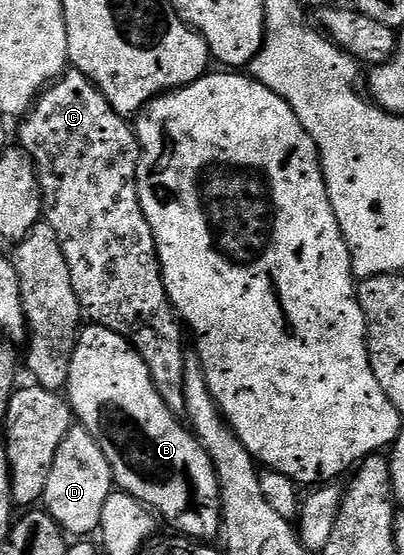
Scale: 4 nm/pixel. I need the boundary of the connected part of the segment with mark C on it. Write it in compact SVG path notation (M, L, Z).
M74 67L68 68L58 81L51 82L39 94L21 124L18 144L35 160L39 187L43 191L43 217L46 225L57 231L79 306L92 322L120 333L131 344L149 367L149 375L161 399L165 399L174 413L182 414L185 407L185 363L189 356L188 350L183 350L185 329L165 291L153 231L149 227L149 219L145 219L145 211L141 211L139 188L135 185L135 173L139 169L139 139L134 128L128 118L113 111L103 92Z

